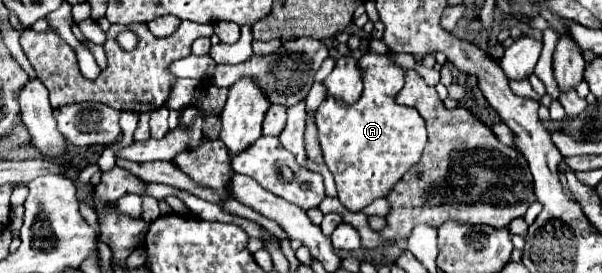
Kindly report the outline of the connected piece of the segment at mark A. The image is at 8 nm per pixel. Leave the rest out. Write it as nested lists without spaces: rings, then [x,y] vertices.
[[[365,52],[359,58],[359,64],[365,70],[365,88],[361,98],[353,106],[327,98],[315,112],[323,160],[335,178],[339,202],[349,212],[361,212],[373,200],[385,198],[403,174],[421,160],[427,142],[421,114],[415,108],[395,102],[405,80],[403,68],[393,60],[393,56]]]

